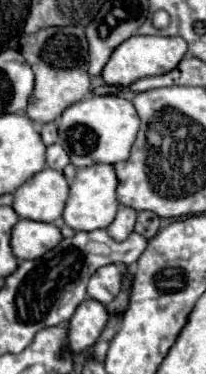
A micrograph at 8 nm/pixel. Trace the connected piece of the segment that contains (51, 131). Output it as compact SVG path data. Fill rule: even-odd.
M46 123L46 125L42 125L42 129L40 129L40 137L42 137L44 145L52 145L52 143L56 143L56 139L58 139L56 123Z

